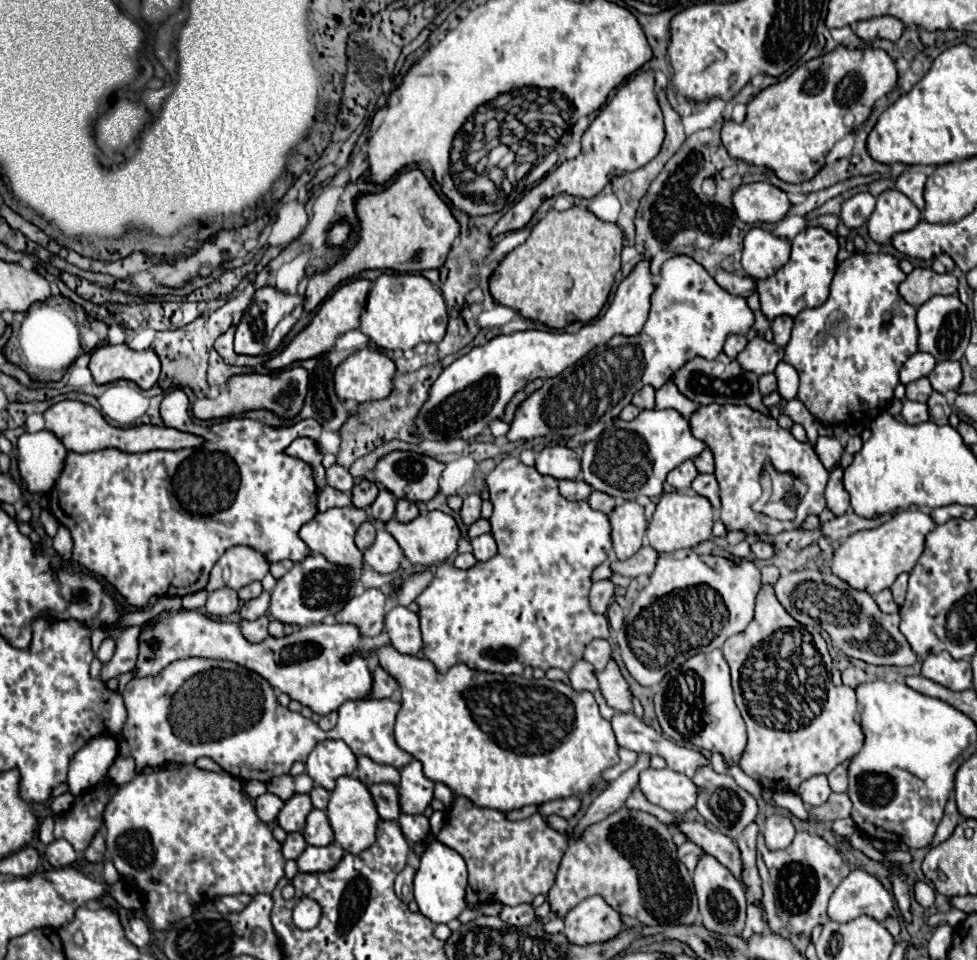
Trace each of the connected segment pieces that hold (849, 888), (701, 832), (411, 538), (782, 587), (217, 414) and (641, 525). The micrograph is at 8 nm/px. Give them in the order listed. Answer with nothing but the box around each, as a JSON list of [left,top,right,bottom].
[[828,870,896,922],[676,820,742,876],[384,512,460,566],[774,570,916,666],[192,366,308,420],[608,500,648,560]]

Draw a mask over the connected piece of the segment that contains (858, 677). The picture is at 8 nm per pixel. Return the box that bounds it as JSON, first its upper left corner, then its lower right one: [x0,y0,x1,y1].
[842,666,868,688]

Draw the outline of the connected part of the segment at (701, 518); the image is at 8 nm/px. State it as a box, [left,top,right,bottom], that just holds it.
[648,494,712,554]

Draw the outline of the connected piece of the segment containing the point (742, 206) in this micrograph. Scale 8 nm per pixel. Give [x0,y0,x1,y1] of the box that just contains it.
[732,182,790,222]

